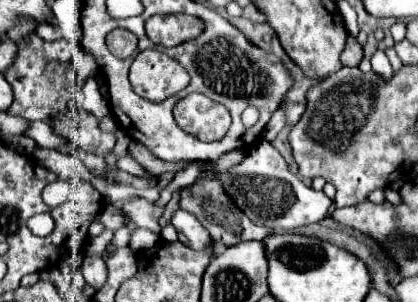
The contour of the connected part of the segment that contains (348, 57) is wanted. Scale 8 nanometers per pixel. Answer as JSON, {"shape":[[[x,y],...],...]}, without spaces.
{"shape":[[[349,36],[349,38],[347,38],[347,46],[345,46],[343,54],[341,54],[343,66],[359,66],[361,58],[363,58],[363,48],[361,48],[361,44],[357,44],[357,42]]]}

